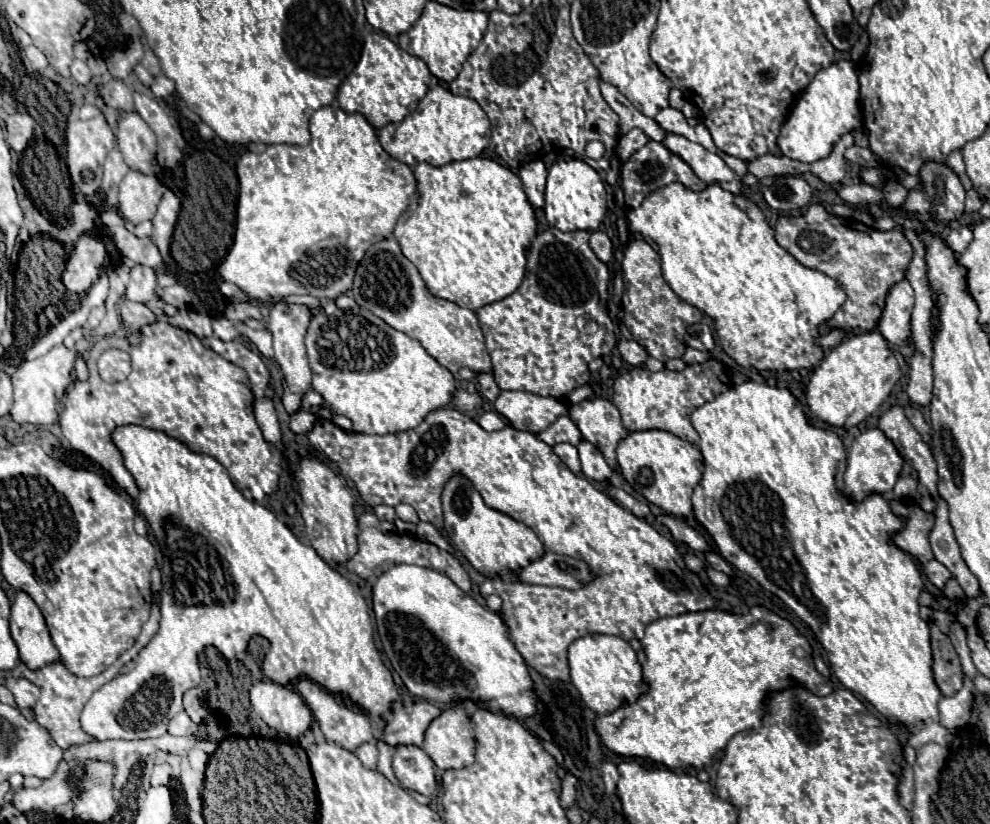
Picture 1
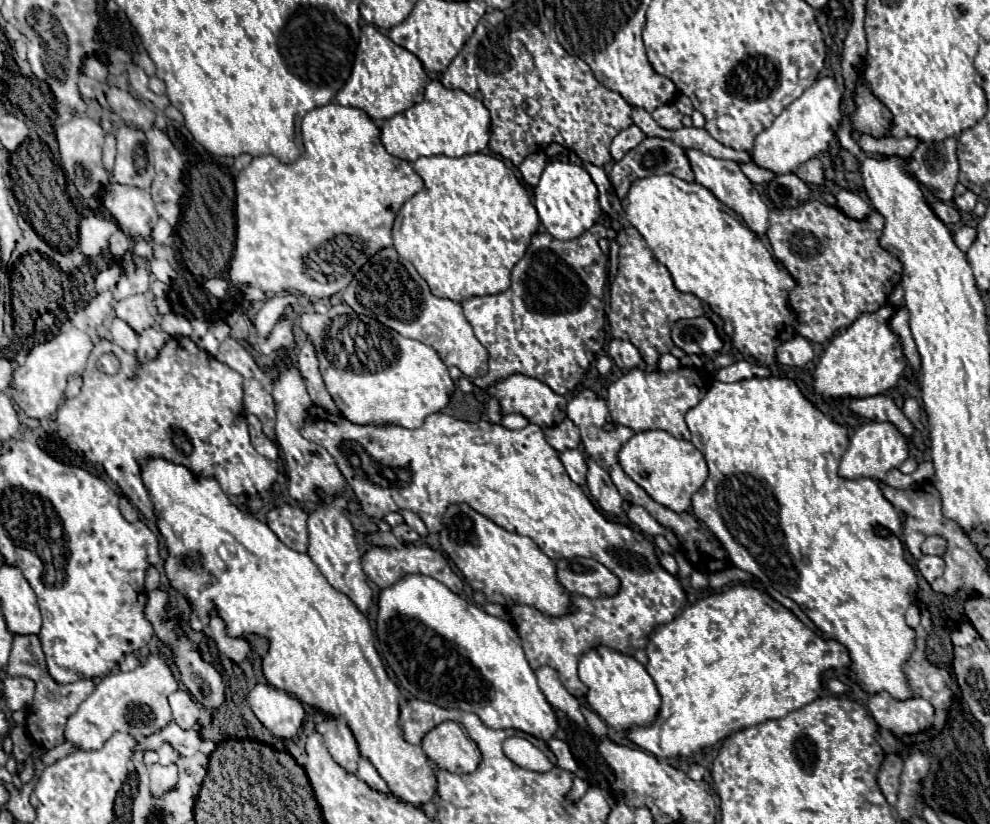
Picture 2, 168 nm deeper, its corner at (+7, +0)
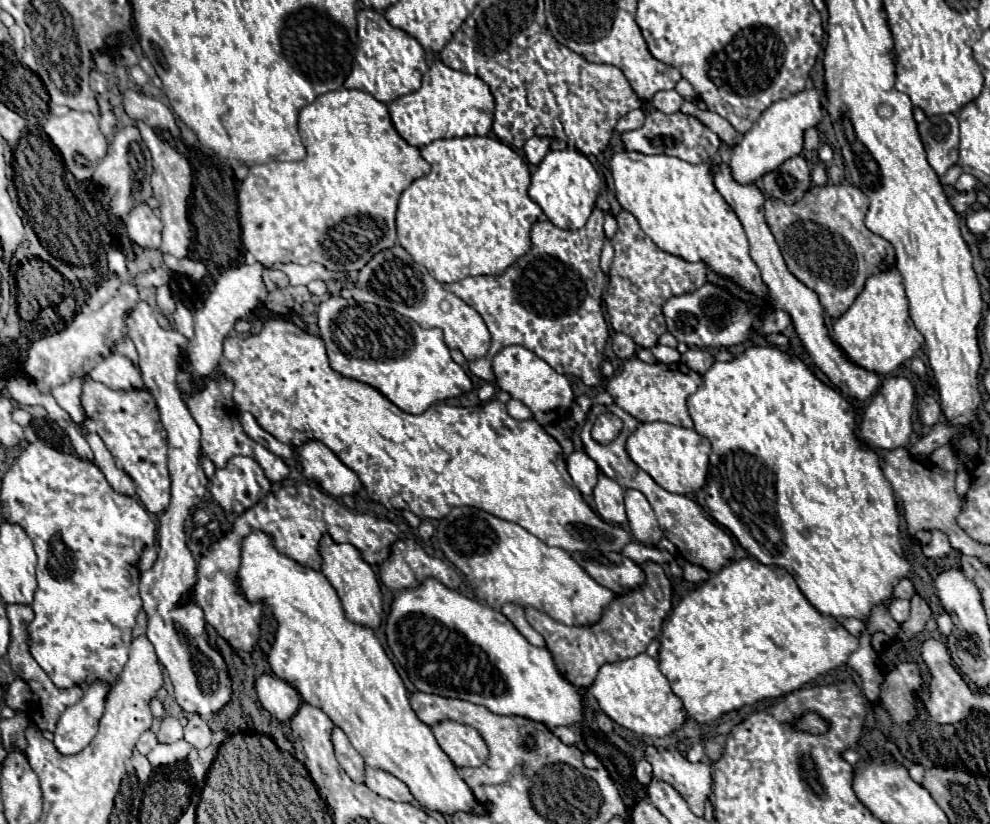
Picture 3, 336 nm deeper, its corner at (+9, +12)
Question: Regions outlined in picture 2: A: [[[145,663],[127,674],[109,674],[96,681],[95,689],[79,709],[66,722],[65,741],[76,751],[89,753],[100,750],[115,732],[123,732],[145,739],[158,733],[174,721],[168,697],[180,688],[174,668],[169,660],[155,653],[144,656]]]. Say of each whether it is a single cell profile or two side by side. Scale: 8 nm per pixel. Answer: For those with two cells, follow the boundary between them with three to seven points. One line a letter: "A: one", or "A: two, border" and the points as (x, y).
A: one

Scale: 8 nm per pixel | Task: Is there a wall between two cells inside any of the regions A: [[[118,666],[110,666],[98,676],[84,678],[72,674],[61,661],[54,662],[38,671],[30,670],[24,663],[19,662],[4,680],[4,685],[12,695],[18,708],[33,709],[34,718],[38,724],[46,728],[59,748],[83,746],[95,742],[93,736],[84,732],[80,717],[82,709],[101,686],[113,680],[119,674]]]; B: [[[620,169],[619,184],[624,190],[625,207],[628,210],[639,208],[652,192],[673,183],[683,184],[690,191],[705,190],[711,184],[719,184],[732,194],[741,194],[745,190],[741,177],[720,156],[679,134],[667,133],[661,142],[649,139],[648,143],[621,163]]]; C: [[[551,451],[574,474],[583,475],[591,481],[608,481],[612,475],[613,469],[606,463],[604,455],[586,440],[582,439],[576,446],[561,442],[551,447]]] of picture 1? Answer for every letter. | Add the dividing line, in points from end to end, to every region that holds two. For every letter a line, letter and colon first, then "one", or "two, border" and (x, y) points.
A: two, border (10, 676), (25, 678), (38, 689), (38, 697), (33, 708)
B: two, border (660, 142), (675, 153), (707, 184)
C: two, border (574, 447), (577, 449), (582, 474)

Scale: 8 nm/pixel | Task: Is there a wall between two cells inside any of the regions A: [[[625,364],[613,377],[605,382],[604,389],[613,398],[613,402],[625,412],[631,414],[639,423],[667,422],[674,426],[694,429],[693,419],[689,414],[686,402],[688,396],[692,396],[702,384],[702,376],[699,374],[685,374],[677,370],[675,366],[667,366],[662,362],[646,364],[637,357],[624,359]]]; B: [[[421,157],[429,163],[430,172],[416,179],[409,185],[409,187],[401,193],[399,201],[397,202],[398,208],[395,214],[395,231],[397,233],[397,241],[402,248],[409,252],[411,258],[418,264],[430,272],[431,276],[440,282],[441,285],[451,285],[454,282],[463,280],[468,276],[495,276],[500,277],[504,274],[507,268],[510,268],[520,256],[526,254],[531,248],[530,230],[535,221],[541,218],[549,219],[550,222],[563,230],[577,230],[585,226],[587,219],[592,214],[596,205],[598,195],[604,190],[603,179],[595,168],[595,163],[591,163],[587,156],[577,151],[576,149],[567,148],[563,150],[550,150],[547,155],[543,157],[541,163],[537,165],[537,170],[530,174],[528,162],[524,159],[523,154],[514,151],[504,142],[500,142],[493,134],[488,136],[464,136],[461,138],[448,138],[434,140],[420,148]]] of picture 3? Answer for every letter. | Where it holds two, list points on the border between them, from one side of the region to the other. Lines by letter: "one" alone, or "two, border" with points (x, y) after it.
A: one
B: two, border (532, 174), (527, 192), (539, 206), (543, 217)

